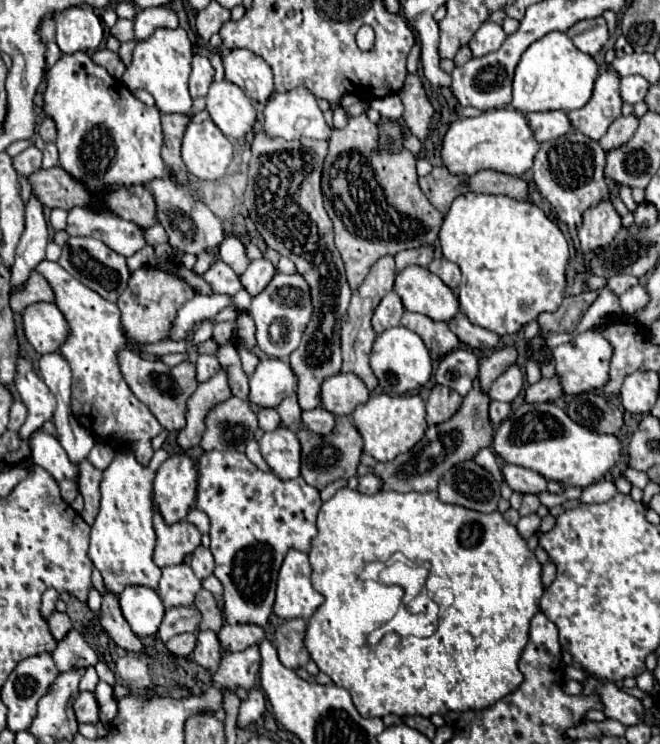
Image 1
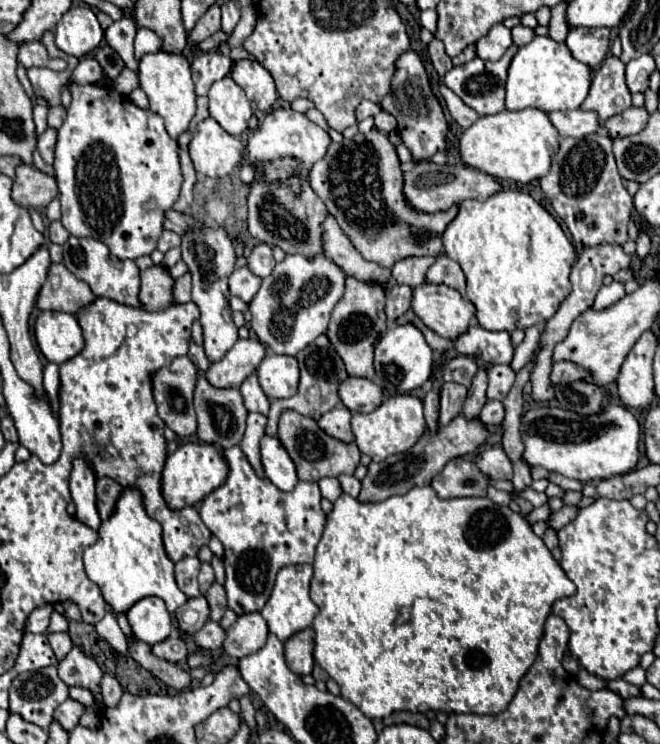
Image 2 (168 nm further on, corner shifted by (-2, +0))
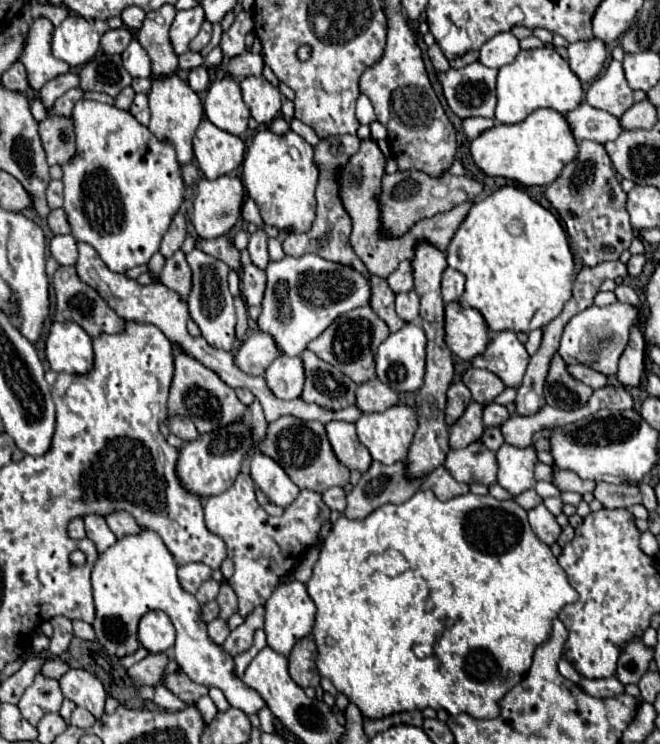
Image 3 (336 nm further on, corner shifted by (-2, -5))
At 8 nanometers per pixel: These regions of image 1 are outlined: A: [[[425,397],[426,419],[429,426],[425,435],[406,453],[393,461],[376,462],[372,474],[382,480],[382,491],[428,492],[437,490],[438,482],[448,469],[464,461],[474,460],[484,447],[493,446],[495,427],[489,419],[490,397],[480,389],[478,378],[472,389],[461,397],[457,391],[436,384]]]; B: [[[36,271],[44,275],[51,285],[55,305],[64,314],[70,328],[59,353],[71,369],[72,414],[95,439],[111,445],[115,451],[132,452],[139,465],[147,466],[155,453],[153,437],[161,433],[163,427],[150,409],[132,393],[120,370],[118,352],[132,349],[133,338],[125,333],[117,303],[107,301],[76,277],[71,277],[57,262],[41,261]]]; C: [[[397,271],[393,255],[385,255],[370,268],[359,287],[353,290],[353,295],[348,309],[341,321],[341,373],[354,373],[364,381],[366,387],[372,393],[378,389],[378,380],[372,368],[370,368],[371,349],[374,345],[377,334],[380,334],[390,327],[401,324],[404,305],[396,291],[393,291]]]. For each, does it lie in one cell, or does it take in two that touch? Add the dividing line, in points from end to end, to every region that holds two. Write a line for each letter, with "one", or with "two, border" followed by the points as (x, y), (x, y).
A: two, border (463, 398), (457, 410), (447, 420), (429, 426)
B: one
C: two, border (392, 290), (374, 307), (370, 321), (371, 327), (376, 334)

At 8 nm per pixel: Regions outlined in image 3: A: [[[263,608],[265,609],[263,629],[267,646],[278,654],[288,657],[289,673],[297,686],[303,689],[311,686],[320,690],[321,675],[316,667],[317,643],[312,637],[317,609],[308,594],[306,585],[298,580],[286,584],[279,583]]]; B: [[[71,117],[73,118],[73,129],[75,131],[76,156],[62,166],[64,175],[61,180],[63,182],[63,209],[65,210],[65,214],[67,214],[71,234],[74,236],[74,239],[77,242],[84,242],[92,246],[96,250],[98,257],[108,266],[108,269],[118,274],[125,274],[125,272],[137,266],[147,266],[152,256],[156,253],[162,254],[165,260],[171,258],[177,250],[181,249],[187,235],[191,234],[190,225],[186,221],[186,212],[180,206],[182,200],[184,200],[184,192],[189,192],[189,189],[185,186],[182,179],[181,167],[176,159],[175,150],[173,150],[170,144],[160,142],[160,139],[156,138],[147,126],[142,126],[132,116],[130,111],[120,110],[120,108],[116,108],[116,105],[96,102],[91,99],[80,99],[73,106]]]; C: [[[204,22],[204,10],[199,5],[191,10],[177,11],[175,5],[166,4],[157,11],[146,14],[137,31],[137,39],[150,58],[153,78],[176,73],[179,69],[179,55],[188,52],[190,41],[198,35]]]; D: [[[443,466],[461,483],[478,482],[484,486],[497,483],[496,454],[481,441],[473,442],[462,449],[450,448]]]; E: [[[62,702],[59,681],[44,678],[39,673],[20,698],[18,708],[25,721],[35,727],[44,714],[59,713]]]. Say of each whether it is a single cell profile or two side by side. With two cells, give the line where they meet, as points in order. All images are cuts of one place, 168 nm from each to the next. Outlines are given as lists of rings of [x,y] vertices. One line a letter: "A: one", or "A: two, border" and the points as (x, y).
A: two, border (311, 636), (302, 637), (291, 648), (287, 656)
B: two, border (181, 210), (173, 216), (161, 237), (159, 252)
C: two, border (177, 11), (169, 26), (168, 37), (173, 50), (178, 55)
D: one
E: one

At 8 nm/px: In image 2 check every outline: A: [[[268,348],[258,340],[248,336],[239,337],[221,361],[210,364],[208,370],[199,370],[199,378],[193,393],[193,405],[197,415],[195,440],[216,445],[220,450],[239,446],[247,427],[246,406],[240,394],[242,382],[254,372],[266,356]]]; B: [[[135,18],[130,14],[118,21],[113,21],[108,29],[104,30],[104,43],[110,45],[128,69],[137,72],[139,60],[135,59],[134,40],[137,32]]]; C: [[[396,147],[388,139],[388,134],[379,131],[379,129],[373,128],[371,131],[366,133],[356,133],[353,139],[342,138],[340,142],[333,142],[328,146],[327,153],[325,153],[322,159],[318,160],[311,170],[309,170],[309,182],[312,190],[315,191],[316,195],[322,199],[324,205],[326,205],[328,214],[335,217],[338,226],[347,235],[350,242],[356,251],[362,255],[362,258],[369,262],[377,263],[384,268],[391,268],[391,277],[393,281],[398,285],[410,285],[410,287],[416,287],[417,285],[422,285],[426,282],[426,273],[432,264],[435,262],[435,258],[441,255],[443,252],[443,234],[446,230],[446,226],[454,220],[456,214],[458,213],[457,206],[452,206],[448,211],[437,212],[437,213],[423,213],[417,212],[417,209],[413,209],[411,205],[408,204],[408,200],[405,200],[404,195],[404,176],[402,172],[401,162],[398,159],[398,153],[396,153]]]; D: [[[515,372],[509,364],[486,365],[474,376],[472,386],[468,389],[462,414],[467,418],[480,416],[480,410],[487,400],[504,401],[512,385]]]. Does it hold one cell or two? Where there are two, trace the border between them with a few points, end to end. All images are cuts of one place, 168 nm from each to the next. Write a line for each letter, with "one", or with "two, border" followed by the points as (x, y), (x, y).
A: two, border (205, 372), (203, 376), (217, 388), (238, 389)
B: one
C: two, border (435, 257), (433, 255), (406, 256), (397, 260), (390, 267)
D: two, border (486, 366), (487, 383), (487, 399)

